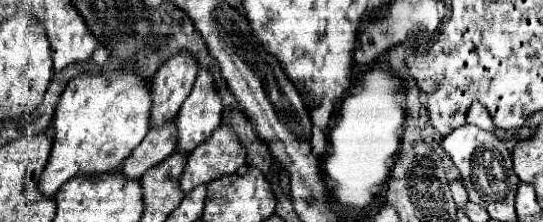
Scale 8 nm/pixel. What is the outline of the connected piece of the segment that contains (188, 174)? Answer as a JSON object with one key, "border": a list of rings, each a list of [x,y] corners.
{"border":[[[221,125],[213,135],[203,141],[187,157],[179,187],[183,193],[191,193],[197,185],[207,185],[221,175],[233,175],[245,165],[245,149],[231,127]]]}

